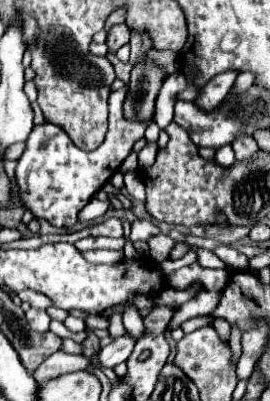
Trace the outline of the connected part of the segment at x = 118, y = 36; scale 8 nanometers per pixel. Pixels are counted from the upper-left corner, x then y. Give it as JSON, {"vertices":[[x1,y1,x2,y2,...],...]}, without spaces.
{"vertices":[[122,23,122,25,114,25,110,31,108,31,108,39,106,39,106,45,108,45,108,51,110,53,116,53,122,45,126,45,130,39,130,29]]}

